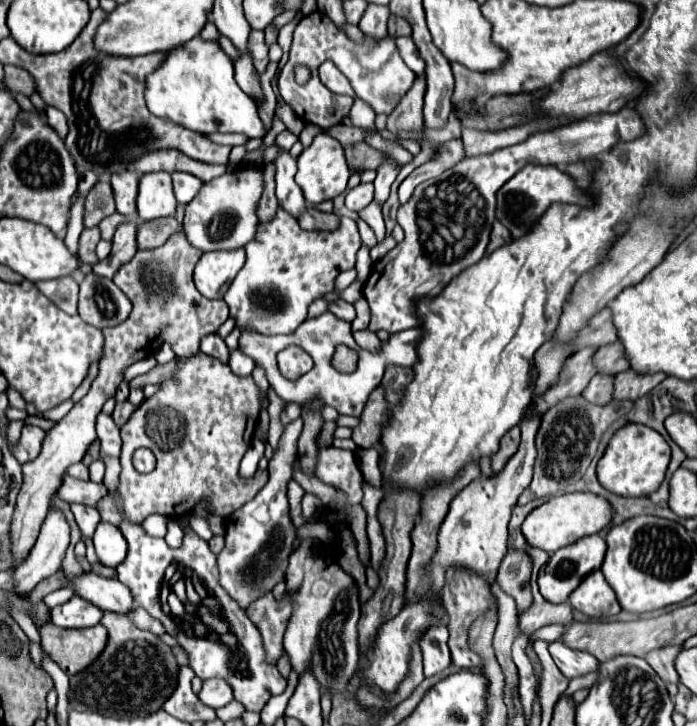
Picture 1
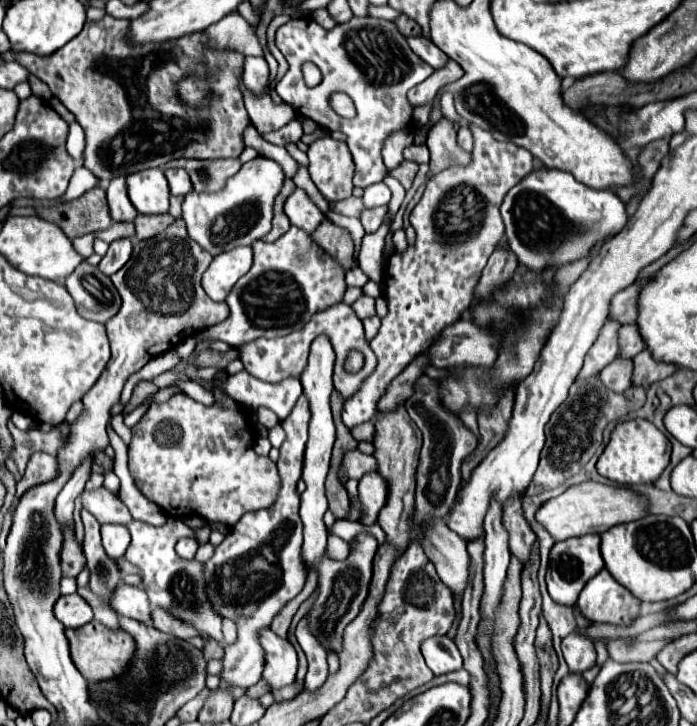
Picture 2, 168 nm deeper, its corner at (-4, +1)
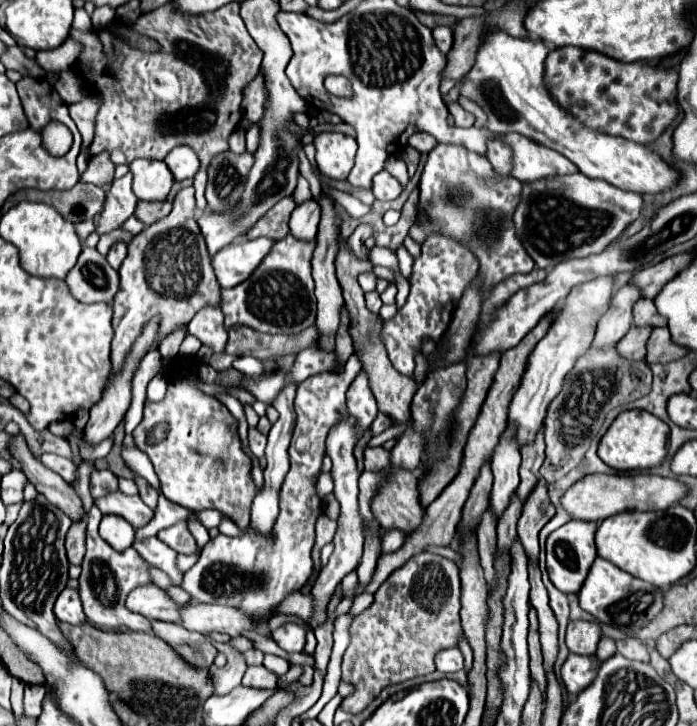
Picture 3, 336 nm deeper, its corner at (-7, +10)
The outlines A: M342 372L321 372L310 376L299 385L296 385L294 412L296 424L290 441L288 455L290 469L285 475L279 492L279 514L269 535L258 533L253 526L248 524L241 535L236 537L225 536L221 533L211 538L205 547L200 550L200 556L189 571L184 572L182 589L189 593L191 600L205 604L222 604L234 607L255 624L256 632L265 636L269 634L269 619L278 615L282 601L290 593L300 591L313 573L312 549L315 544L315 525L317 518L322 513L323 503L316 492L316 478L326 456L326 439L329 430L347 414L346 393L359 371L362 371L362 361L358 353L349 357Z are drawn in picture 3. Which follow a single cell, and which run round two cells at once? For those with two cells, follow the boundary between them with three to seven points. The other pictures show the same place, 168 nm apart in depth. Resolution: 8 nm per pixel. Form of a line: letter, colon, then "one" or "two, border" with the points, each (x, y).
A: one

